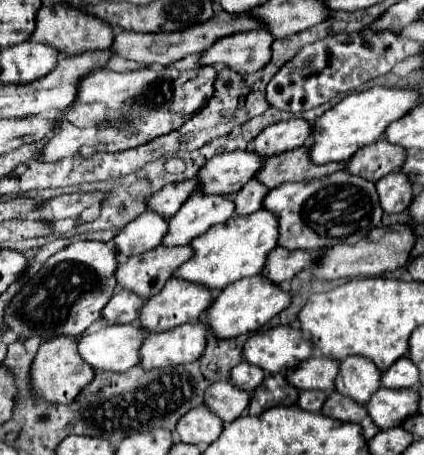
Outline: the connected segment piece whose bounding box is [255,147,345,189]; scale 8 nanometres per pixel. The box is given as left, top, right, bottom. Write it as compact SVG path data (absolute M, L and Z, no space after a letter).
M299 147L287 153L273 155L265 161L265 167L255 175L263 185L275 189L289 181L309 181L317 177L331 175L339 169L345 169L345 163L331 163L331 165L315 165L311 155L307 153L309 147Z

